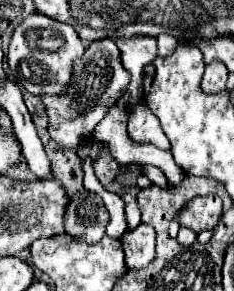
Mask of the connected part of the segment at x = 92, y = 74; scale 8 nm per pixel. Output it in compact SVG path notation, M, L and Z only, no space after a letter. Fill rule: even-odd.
M114 39L92 41L82 57L74 59L72 79L68 89L60 95L42 95L42 103L48 113L48 133L60 149L76 149L82 141L90 139L94 127L106 117L110 107L126 93L130 75L120 61L120 49Z

